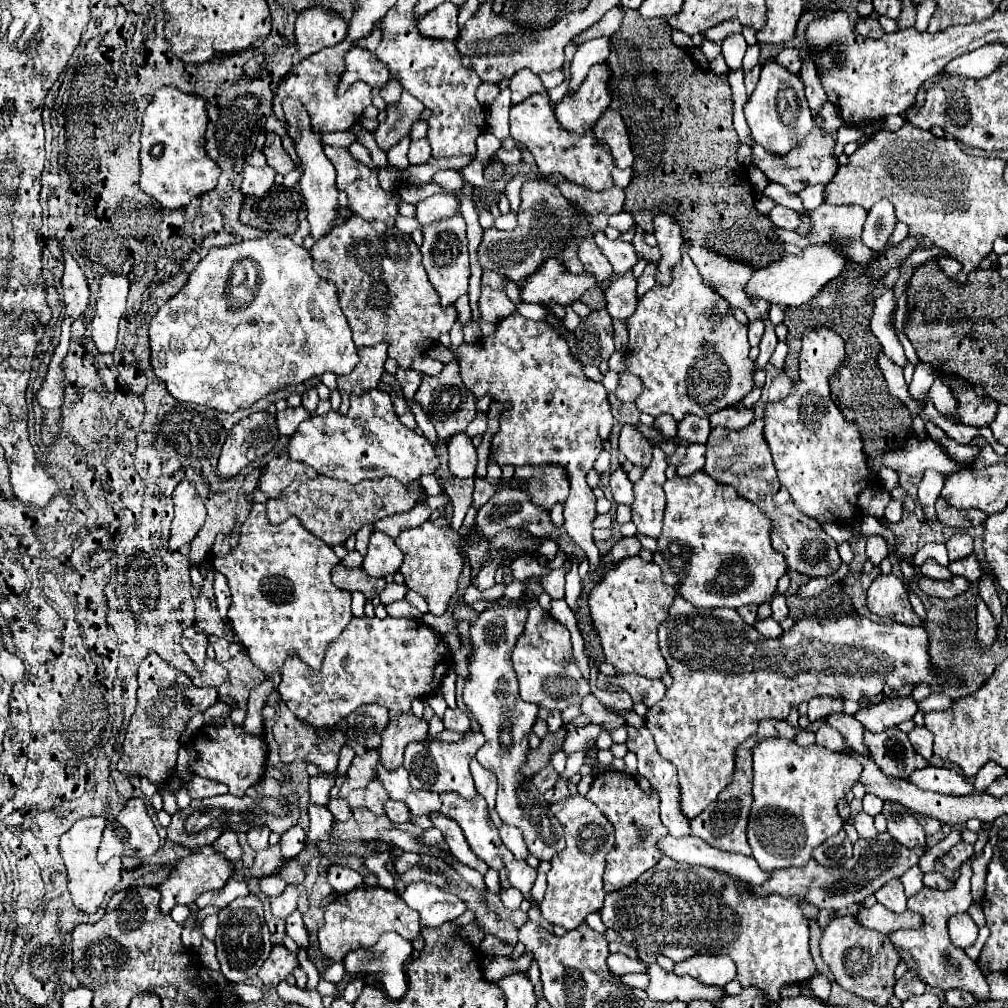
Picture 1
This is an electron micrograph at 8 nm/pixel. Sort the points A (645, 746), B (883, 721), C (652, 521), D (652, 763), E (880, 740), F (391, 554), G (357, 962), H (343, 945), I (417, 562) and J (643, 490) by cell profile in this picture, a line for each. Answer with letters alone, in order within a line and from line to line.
A D
B
C J
E
F
G
H
I

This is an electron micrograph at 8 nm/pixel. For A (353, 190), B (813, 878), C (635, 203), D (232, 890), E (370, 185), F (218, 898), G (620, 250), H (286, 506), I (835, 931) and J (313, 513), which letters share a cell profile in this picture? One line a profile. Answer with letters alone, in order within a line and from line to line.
A E
B
C
D F
G
H J
I

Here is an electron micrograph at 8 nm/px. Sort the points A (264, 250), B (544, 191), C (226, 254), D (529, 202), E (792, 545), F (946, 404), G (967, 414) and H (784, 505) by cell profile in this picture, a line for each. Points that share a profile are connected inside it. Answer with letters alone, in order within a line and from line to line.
A C
B D
E H
F
G

